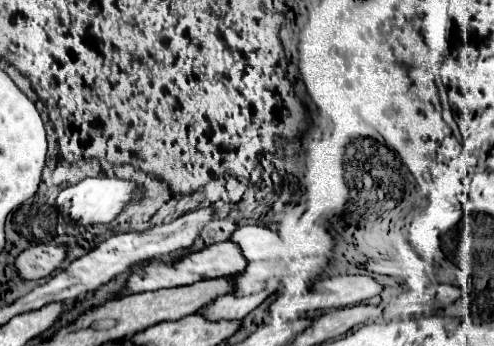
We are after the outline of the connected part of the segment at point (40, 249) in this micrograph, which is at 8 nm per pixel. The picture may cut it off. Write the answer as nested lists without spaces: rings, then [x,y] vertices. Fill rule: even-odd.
[[[34,244],[16,258],[16,268],[20,276],[26,280],[44,278],[56,272],[56,268],[64,264],[64,260],[68,258],[68,250],[70,250],[68,244],[60,244],[60,246]]]

